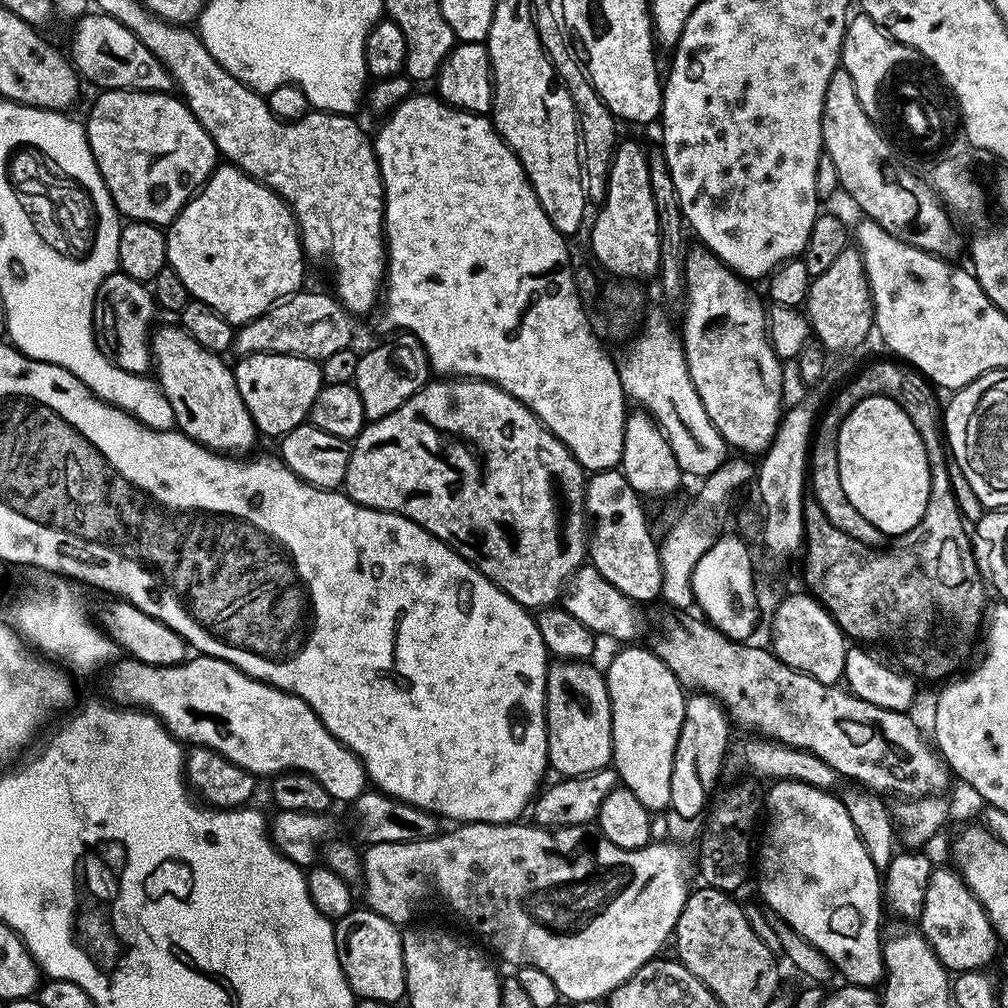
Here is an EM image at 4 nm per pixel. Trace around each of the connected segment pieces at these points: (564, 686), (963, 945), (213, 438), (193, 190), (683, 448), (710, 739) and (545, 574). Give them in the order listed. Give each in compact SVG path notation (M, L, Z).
M553 659L548 665L548 677L544 687L544 719L548 722L548 763L551 771L559 774L561 777L566 776L585 776L594 770L602 770L612 764L612 707L608 697L608 682L603 671L600 672L595 668L595 663L585 662L582 660L558 660Z
M933 867L918 928L949 973L979 972L995 958L998 937L978 898L974 898L959 872L948 868Z
M179 326L157 327L150 337L154 376L174 410L175 427L203 448L225 454L244 454L258 441L256 424L238 394L235 371L223 355L206 350Z
M109 88L99 95L86 119L88 145L117 213L128 220L145 220L161 226L171 224L217 168L216 143L210 134L206 134L206 130L196 121L179 95L134 92L127 88Z
M658 310L648 316L646 314L643 322L628 356L619 357L617 361L621 391L627 399L640 402L639 405L655 418L667 435L681 471L697 478L706 477L727 459L728 445L721 432L710 422L710 416L694 390L679 335L674 334L669 322Z
M696 692L685 699L684 714L683 730L675 747L669 807L694 819L701 817L705 811L702 791L710 791L720 774L732 724L721 704L704 693Z
M436 378L420 388L405 404L398 406L398 410L386 414L386 418L371 421L360 431L348 454L348 469L342 488L348 497L362 506L393 512L413 520L431 536L437 536L443 544L449 544L466 563L474 565L486 579L514 598L514 602L529 610L539 610L555 605L561 599L564 585L585 563L590 539L584 511L585 483L585 469L572 457L568 447L525 404L518 402L518 398L488 380Z

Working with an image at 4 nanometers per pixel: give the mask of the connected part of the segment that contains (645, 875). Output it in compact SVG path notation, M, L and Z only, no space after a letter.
M513 822L510 824L465 824L461 823L453 832L445 831L428 840L414 842L382 842L369 844L363 849L364 888L363 903L372 912L377 912L391 924L408 926L412 919L427 906L431 900L440 899L454 915L468 924L476 924L476 932L505 960L515 966L534 966L543 970L558 986L561 997L565 1001L573 1000L576 1004L584 1004L587 1000L603 1001L616 988L639 970L644 963L657 959L661 955L660 947L673 939L676 923L682 914L682 906L688 901L690 885L688 885L688 856L679 843L649 842L644 848L626 850L622 846L614 846L610 838L606 838L595 827L579 824L569 828L541 828L535 823Z

